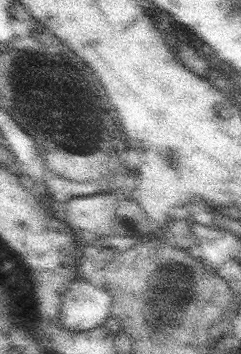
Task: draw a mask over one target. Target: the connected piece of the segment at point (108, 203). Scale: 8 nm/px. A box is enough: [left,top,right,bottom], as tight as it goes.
[64,192,116,236]

